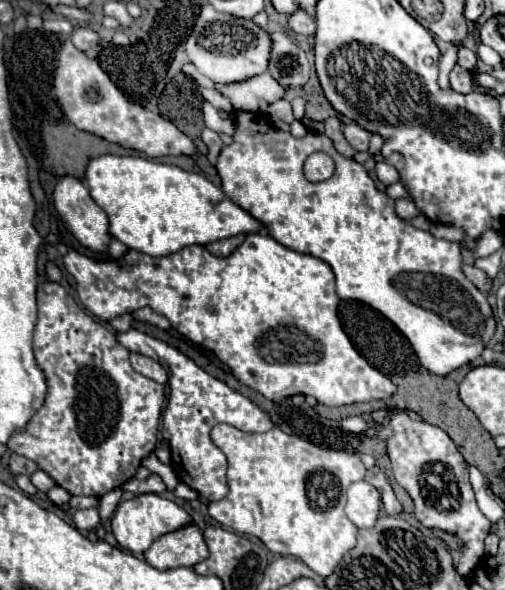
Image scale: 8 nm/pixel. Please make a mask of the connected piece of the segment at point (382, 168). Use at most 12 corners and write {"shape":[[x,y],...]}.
{"shape":[[384,161],[376,163],[376,177],[384,185],[400,179],[398,171]]}

